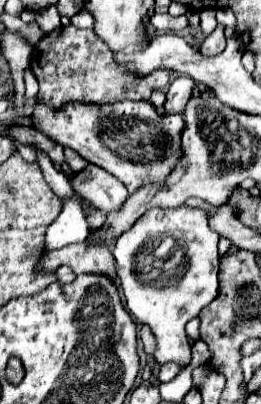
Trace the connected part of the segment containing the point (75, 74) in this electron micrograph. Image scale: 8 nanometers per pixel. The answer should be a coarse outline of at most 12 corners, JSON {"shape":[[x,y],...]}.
{"shape":[[60,27],[34,47],[38,99],[118,103],[168,89],[170,71],[122,73],[90,33]]}

